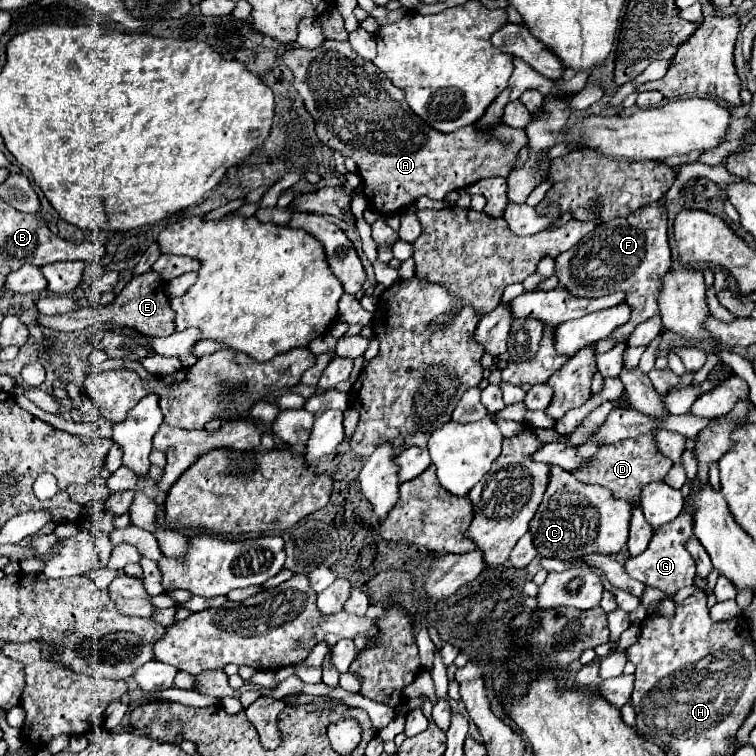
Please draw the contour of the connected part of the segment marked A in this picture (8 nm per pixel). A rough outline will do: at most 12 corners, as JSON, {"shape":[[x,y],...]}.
{"shape":[[350,42],[282,52],[318,138],[392,214],[508,176],[526,134],[442,134]]}

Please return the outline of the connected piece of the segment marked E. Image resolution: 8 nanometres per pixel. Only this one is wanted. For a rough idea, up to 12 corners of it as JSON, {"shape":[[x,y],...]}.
{"shape":[[134,276],[106,306],[42,316],[40,324],[82,332],[96,324],[170,336],[166,280]]}

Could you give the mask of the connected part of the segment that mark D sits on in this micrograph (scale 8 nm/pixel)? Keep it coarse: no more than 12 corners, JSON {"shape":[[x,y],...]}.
{"shape":[[650,434],[604,444],[572,474],[636,506],[672,460]]}

